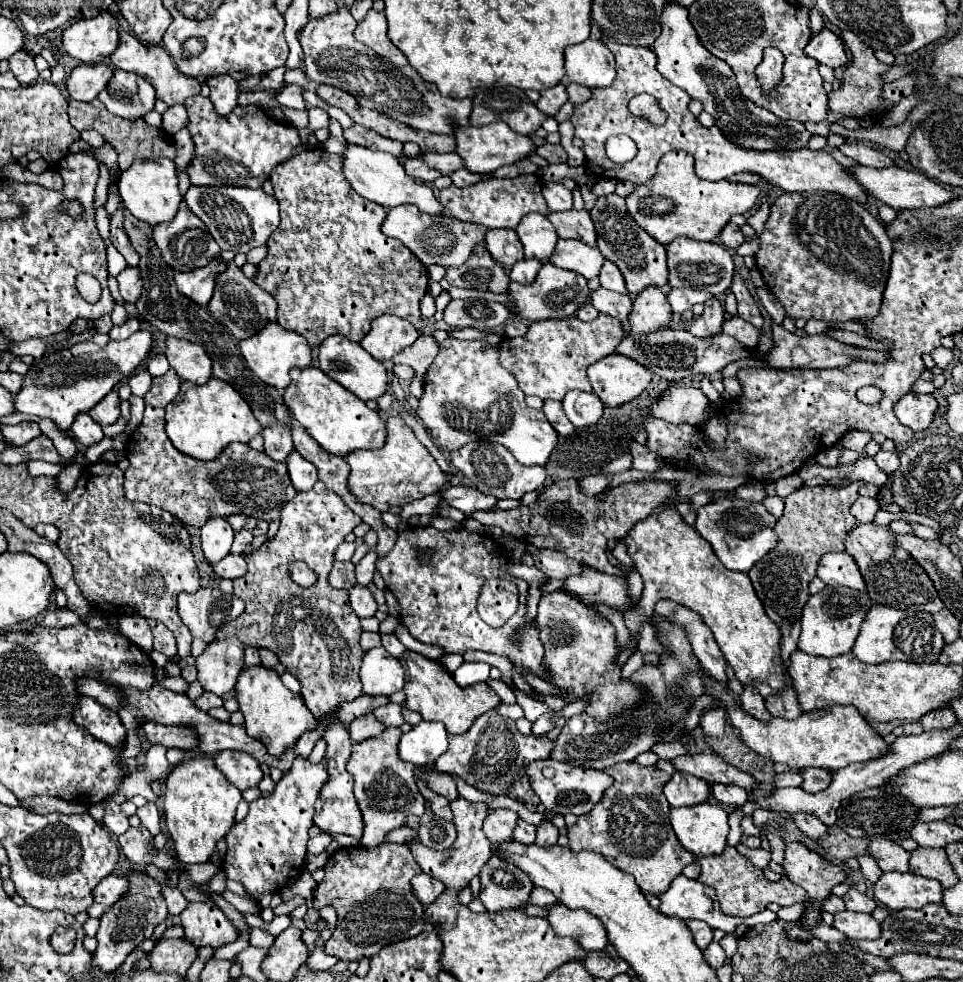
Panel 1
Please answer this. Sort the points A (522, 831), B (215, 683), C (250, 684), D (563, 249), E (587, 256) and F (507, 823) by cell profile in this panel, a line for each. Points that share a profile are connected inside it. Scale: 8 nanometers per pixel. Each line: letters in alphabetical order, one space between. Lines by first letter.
A
B
C
D E
F

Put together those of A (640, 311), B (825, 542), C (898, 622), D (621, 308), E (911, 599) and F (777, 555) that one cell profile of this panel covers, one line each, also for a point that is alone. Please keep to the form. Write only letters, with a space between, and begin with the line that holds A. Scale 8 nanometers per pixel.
A
B F
C
D
E

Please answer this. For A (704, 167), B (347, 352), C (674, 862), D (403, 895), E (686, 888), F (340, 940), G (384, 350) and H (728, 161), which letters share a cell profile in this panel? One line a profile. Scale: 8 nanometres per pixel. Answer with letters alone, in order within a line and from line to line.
A H
B
C
D F
E
G

